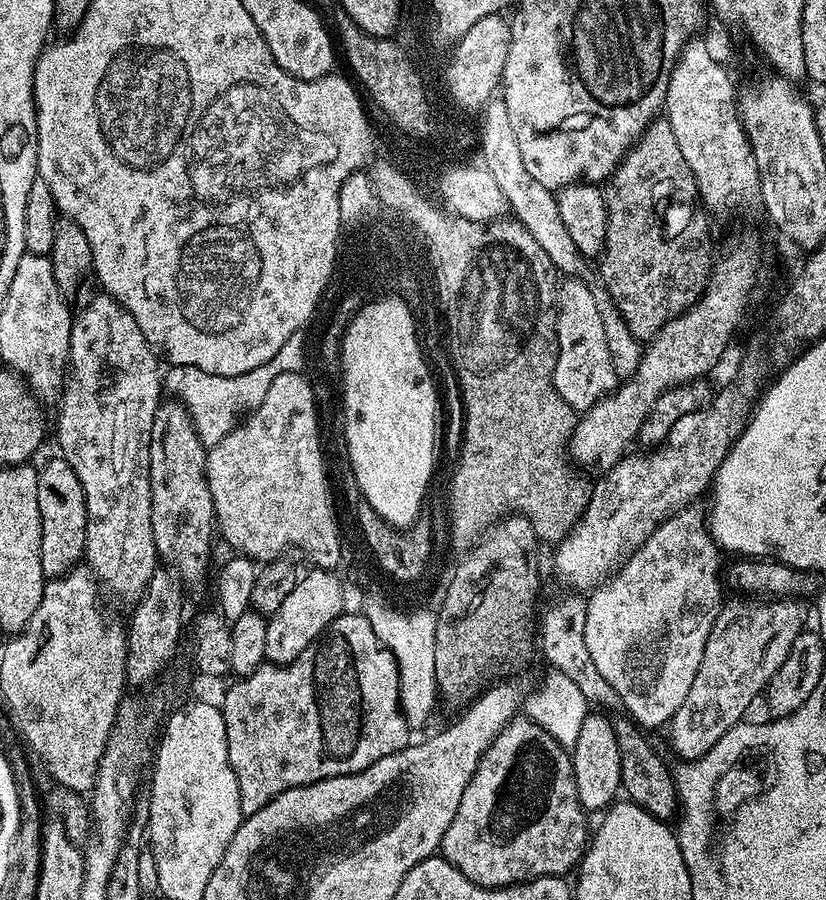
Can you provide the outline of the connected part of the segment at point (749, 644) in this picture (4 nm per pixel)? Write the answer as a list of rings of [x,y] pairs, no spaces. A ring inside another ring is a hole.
[[[736,598],[733,604],[725,603],[716,616],[714,626],[710,630],[710,638],[706,638],[706,650],[702,650],[702,662],[698,666],[698,674],[694,674],[694,686],[690,686],[690,694],[686,694],[686,702],[678,706],[671,720],[666,725],[668,740],[672,748],[684,759],[684,762],[701,760],[734,725],[741,723],[748,712],[748,707],[756,700],[756,695],[763,693],[768,687],[770,678],[778,674],[778,666],[782,666],[786,654],[790,654],[790,646],[794,646],[794,638],[805,631],[804,608],[796,598]]]

